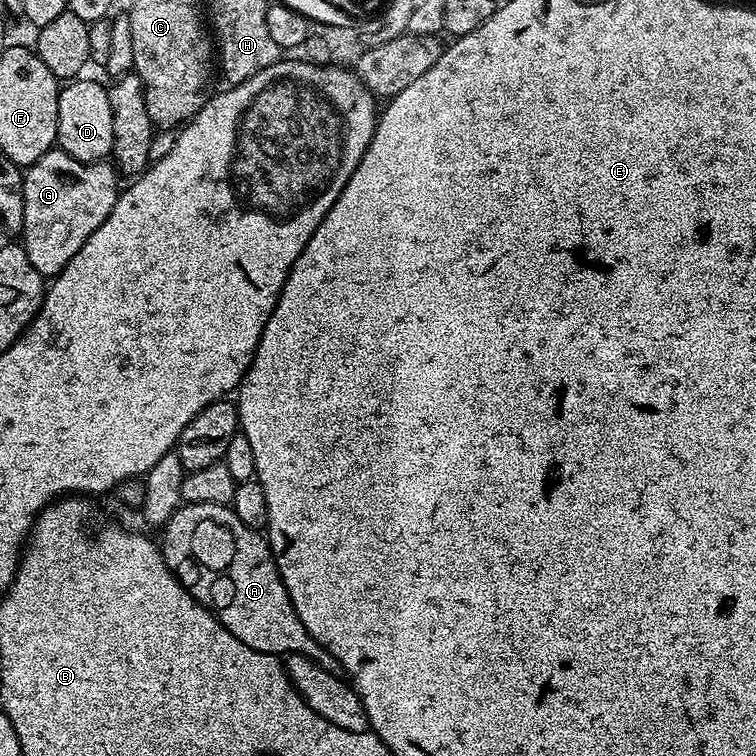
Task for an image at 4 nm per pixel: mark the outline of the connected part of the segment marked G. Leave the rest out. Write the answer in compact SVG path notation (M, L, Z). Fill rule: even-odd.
M53 150L42 154L33 164L27 165L23 173L24 181L24 226L22 231L22 246L26 250L26 258L30 258L30 266L38 270L38 274L45 278L55 278L56 275L82 250L86 238L106 222L110 210L114 210L114 202L118 195L116 188L118 172L111 163L97 162L83 164L70 154Z

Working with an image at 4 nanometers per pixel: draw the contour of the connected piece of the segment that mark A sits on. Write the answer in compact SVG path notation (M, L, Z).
M181 503L175 514L162 525L164 544L162 551L166 566L178 578L183 588L208 609L218 623L238 642L246 642L250 650L269 652L275 656L289 653L312 654L318 645L311 634L302 626L294 606L290 602L290 594L278 574L278 566L272 557L272 547L259 531L244 525L236 517L231 507L222 504L190 504Z

